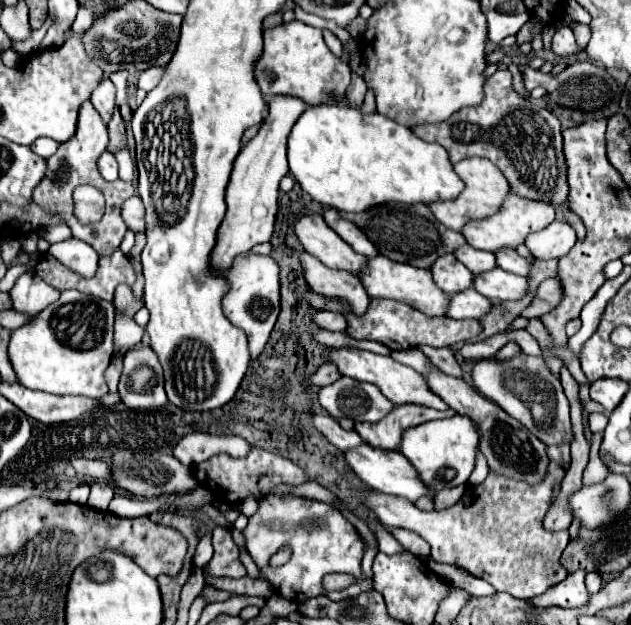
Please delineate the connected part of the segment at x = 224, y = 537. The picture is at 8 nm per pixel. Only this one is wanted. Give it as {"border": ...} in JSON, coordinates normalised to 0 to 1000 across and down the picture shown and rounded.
{"border":[[[342,843],[336,853],[339,891],[323,909],[325,920],[342,923],[387,923],[390,910],[377,894],[377,872],[368,866],[361,843]]]}

